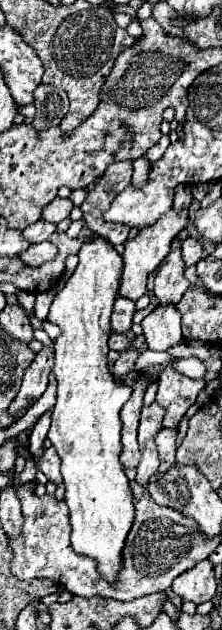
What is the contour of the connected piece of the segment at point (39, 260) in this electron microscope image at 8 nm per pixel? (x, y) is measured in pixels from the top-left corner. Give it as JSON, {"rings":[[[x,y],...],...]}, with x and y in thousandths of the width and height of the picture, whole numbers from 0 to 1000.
{"rings":[[[185,384],[185,387],[131,390],[86,410],[122,422],[176,422],[176,419],[203,419],[212,413],[239,413],[248,410],[248,400],[257,400],[257,394],[230,384]]]}

